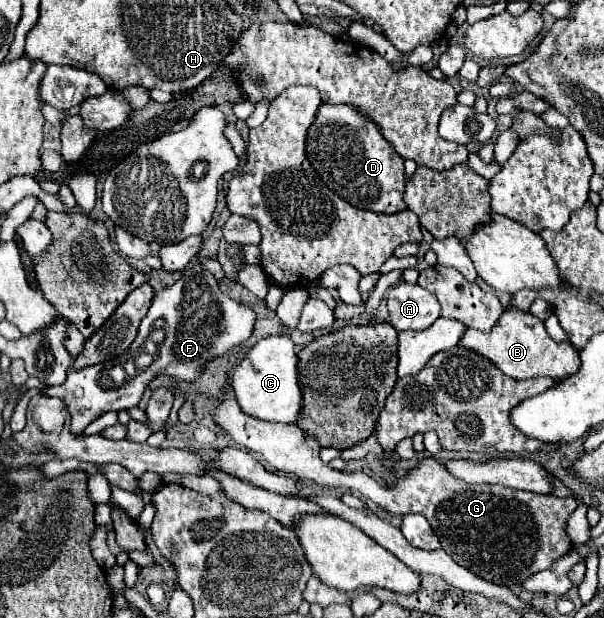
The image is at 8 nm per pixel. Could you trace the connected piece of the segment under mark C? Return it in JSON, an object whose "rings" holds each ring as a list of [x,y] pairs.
{"rings":[[[287,336],[259,340],[239,366],[231,372],[231,386],[241,410],[261,420],[295,424],[301,412],[301,390],[297,384],[297,348]]]}

